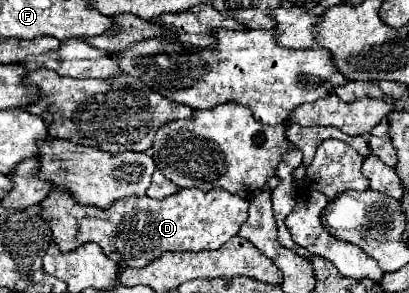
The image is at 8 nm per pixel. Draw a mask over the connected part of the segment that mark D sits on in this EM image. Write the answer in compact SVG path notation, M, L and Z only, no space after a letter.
M220 187L212 191L180 189L166 199L126 197L108 209L82 205L62 189L54 189L40 201L42 219L50 225L60 251L68 253L84 243L98 243L108 259L122 267L144 267L166 251L220 249L234 237L248 217L248 201Z

